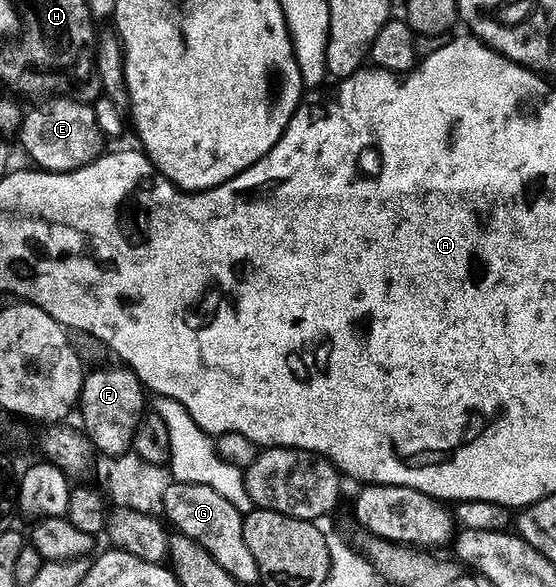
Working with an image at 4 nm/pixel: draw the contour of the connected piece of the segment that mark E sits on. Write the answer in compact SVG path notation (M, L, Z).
M62 95L48 96L48 101L28 108L19 124L17 140L38 168L48 173L72 173L100 156L105 144L95 119L95 110L86 101L74 101Z

